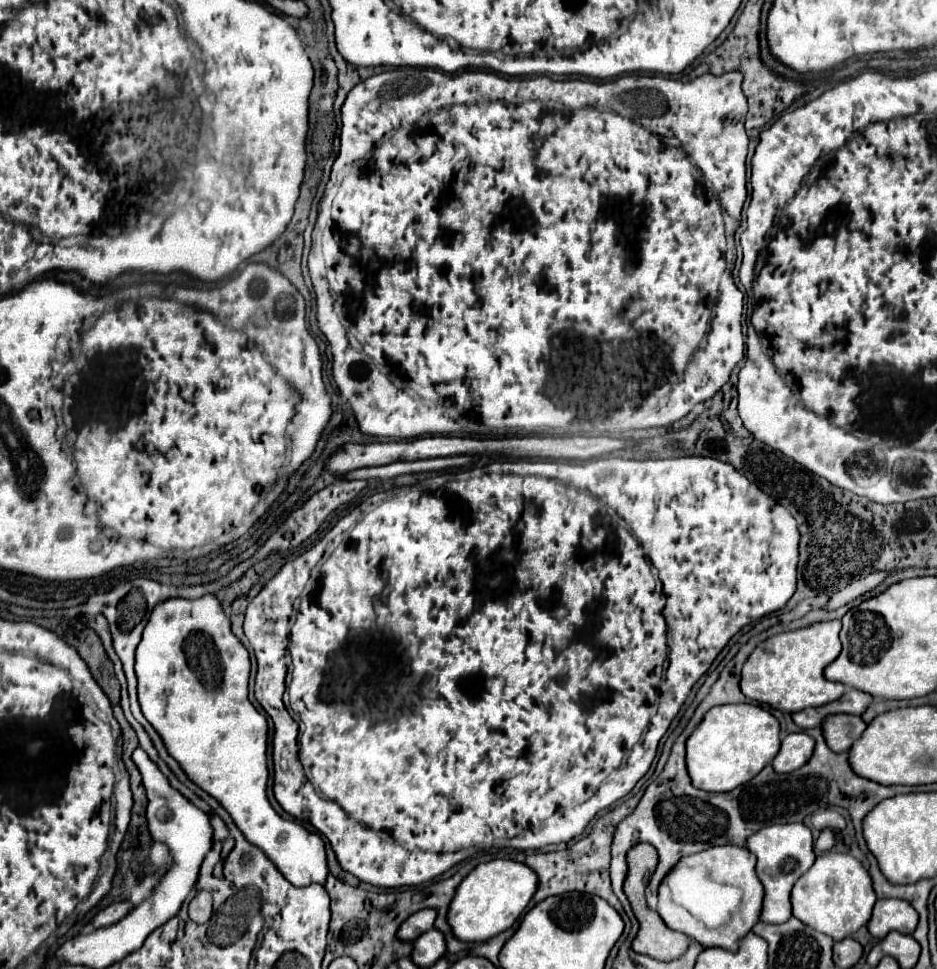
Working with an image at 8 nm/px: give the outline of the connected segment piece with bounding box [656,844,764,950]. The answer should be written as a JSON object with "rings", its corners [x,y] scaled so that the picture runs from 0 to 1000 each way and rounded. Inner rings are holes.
{"rings":[[[762,873],[756,877],[749,877],[743,881],[743,885],[739,885],[739,890],[756,890],[756,894],[760,894],[760,906],[764,906],[764,910],[777,910],[781,914],[788,914],[794,925],[792,925],[792,933],[785,945],[781,945],[781,949],[775,956],[768,956],[764,960],[751,956],[747,949],[739,947],[739,943],[730,943],[730,939],[726,939],[726,935],[717,935],[717,927],[713,927],[713,918],[709,918],[709,914],[702,914],[704,923],[702,923],[702,935],[700,941],[704,943],[704,947],[709,949],[709,954],[721,962],[734,964],[736,968],[745,970],[751,978],[760,978],[760,976],[768,976],[775,980],[785,980],[785,972],[790,968],[794,968],[794,964],[798,964],[803,960],[803,956],[809,951],[811,939],[813,939],[813,927],[815,927],[815,914],[811,912],[809,904],[807,904],[807,883],[803,879],[796,877],[796,873]]]}

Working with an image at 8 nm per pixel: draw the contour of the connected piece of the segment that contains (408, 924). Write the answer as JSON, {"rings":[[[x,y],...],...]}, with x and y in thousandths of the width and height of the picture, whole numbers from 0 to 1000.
{"rings":[[[448,939],[429,951],[427,960],[423,962],[423,968],[429,972],[442,972],[448,964],[463,958],[463,949],[465,949],[465,939]]]}

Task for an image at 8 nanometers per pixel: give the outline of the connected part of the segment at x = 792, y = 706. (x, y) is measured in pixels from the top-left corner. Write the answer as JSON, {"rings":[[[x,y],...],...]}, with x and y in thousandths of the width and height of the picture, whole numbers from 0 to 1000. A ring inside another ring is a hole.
{"rings":[[[886,640],[818,658],[794,683],[790,702],[792,716],[798,722],[822,727],[824,731],[841,737],[845,737],[845,733],[858,733],[862,729],[890,724],[892,720],[896,720],[896,716],[901,716],[901,706],[884,704],[877,693],[884,683],[888,683],[888,679],[896,675],[894,652],[896,640]]]}

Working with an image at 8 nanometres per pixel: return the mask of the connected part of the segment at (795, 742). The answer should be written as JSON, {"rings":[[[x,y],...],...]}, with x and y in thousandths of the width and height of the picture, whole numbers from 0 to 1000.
{"rings":[[[850,755],[850,757],[839,757],[835,762],[835,772],[828,778],[828,782],[824,784],[824,793],[832,799],[852,795],[854,791],[858,791],[858,786],[862,786],[862,782],[867,780],[867,770],[869,764],[860,757],[860,755]]]}

